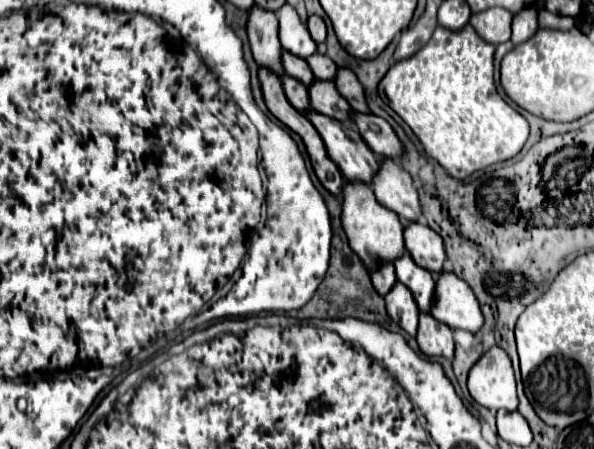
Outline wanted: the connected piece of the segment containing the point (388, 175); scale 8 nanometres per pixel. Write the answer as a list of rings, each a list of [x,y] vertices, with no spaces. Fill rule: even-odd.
[[[380,161],[380,173],[372,183],[372,191],[380,205],[394,211],[398,217],[418,223],[422,221],[422,205],[410,175],[394,161]]]

